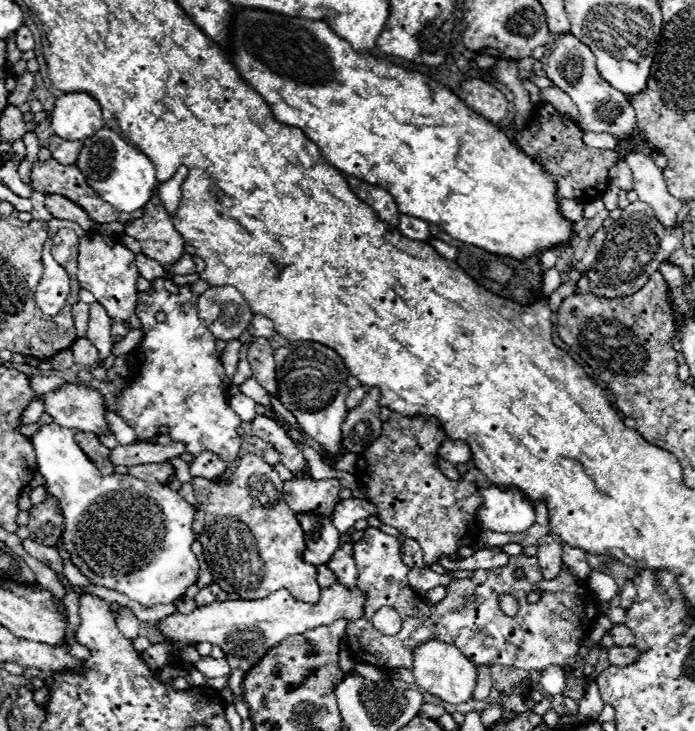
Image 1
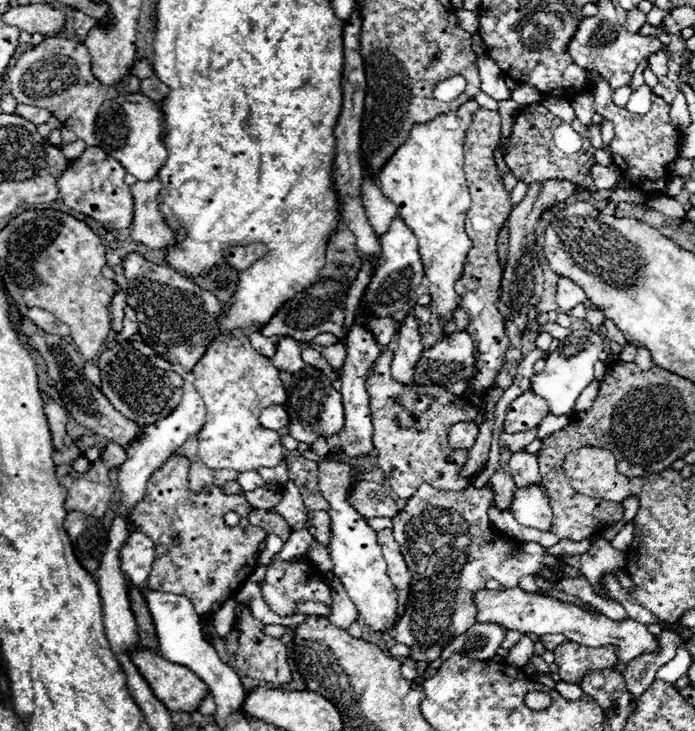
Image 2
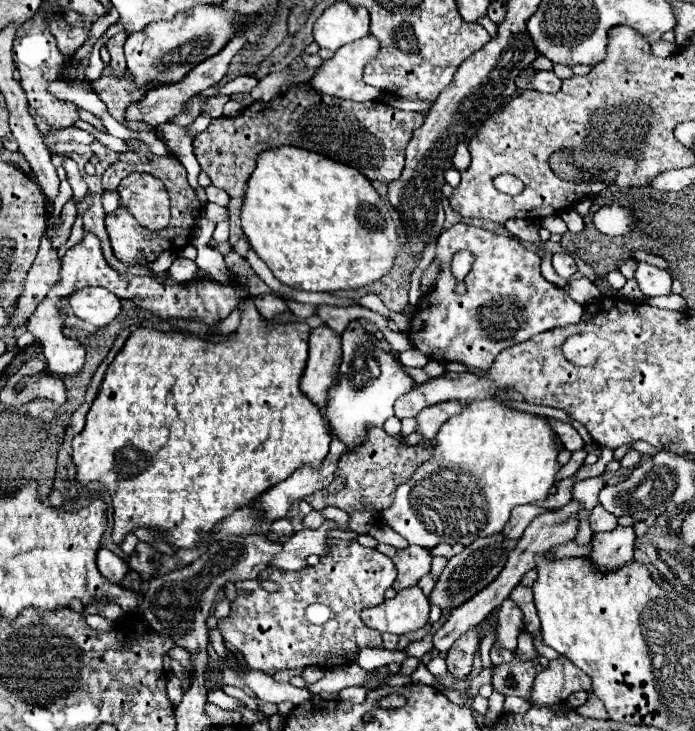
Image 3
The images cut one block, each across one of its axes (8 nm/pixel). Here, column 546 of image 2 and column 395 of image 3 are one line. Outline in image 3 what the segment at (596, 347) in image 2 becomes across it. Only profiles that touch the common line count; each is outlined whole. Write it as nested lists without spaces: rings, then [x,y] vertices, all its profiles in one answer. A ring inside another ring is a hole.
[[[352,320],[342,334],[342,364],[336,384],[328,392],[328,422],[334,434],[346,442],[346,452],[354,450],[362,440],[366,426],[382,426],[390,416],[394,416],[394,402],[416,388],[416,382],[404,372],[400,360],[384,352],[376,342],[366,336],[360,322]]]

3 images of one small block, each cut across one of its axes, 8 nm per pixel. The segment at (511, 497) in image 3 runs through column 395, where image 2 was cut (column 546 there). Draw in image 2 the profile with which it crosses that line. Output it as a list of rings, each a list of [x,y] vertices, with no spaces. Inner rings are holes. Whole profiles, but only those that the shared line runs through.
[[[530,486],[524,490],[516,490],[512,502],[514,518],[528,528],[550,530],[552,526],[552,508],[546,500],[544,486]]]

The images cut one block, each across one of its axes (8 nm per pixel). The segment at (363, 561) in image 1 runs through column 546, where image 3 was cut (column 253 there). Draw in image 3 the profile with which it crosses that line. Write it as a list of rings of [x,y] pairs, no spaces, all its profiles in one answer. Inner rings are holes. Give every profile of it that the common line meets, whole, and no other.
[[[328,540],[330,554],[320,556],[316,566],[306,566],[304,570],[278,570],[278,592],[266,592],[262,588],[262,580],[272,580],[276,568],[268,568],[260,572],[260,580],[242,580],[236,582],[238,596],[232,602],[232,610],[226,618],[218,620],[218,630],[224,636],[226,646],[238,650],[246,664],[254,670],[260,670],[268,676],[278,670],[294,670],[306,666],[322,666],[322,668],[342,668],[356,662],[358,652],[362,648],[378,648],[382,650],[382,636],[376,630],[368,630],[360,622],[360,612],[364,608],[372,608],[384,602],[384,592],[392,588],[396,580],[396,568],[392,560],[380,554],[374,548],[360,546],[358,542],[348,540]]]

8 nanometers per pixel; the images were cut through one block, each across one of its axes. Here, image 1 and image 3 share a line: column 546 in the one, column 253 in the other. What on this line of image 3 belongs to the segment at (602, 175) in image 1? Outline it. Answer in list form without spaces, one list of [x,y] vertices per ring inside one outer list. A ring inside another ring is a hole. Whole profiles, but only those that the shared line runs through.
[[[308,82],[272,98],[270,102],[254,102],[244,108],[238,118],[216,118],[194,138],[194,154],[212,178],[216,188],[224,188],[230,196],[244,198],[250,174],[256,168],[258,154],[270,148],[296,146],[340,164],[360,170],[368,180],[384,184],[400,178],[404,170],[404,150],[416,128],[424,124],[418,112],[394,110],[380,102],[348,102],[314,92]]]

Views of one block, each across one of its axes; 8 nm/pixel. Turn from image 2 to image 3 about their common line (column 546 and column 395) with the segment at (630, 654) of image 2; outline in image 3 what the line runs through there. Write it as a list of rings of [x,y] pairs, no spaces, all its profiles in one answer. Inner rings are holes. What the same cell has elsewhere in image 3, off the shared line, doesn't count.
[[[414,586],[408,590],[400,590],[392,600],[386,600],[380,606],[364,608],[362,622],[372,630],[402,636],[426,626],[428,614],[430,600],[418,586]]]

